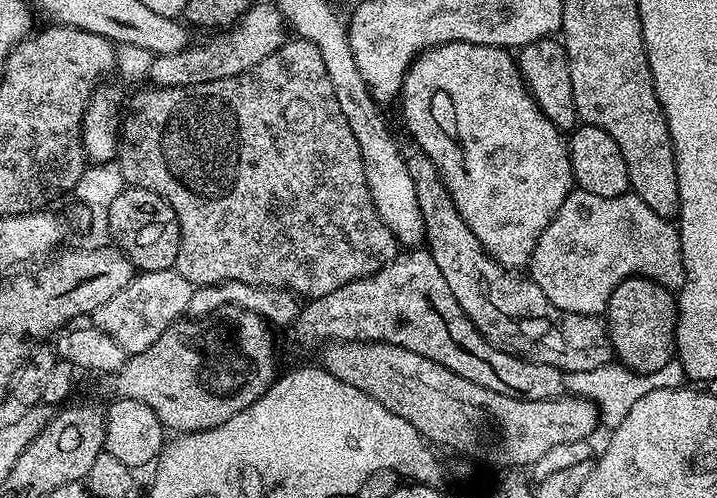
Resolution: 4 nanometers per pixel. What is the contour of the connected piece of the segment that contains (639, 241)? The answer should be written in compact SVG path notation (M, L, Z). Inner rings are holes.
M579 190L569 192L550 226L542 230L534 246L534 254L528 261L527 271L530 279L555 307L595 317L607 313L616 287L632 276L644 276L669 290L679 290L684 286L684 259L677 225L654 214L654 210L650 210L650 206L646 206L646 202L631 191L614 198L602 198L598 194Z

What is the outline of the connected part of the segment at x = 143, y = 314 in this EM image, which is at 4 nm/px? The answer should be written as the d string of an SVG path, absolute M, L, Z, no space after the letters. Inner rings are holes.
M175 268L140 272L130 285L125 304L113 302L104 305L102 327L110 338L124 347L125 353L135 354L150 350L150 346L154 346L154 342L158 342L158 338L166 334L168 327L188 312L193 291L192 283L182 278L182 274L178 274Z

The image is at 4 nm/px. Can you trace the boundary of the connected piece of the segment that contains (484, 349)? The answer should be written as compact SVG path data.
M427 250L405 252L408 252L405 256L404 253L397 255L396 259L384 264L375 276L346 282L346 286L338 286L338 290L322 294L322 298L308 300L301 307L300 317L294 325L297 342L304 348L312 348L315 344L320 346L334 340L377 340L379 344L397 344L406 350L414 350L422 354L422 358L430 358L430 362L438 362L438 366L446 366L446 370L498 394L519 396L521 400L549 400L565 395L563 372L496 347L477 330L462 306L455 301L442 270L438 270L438 262L434 262Z

